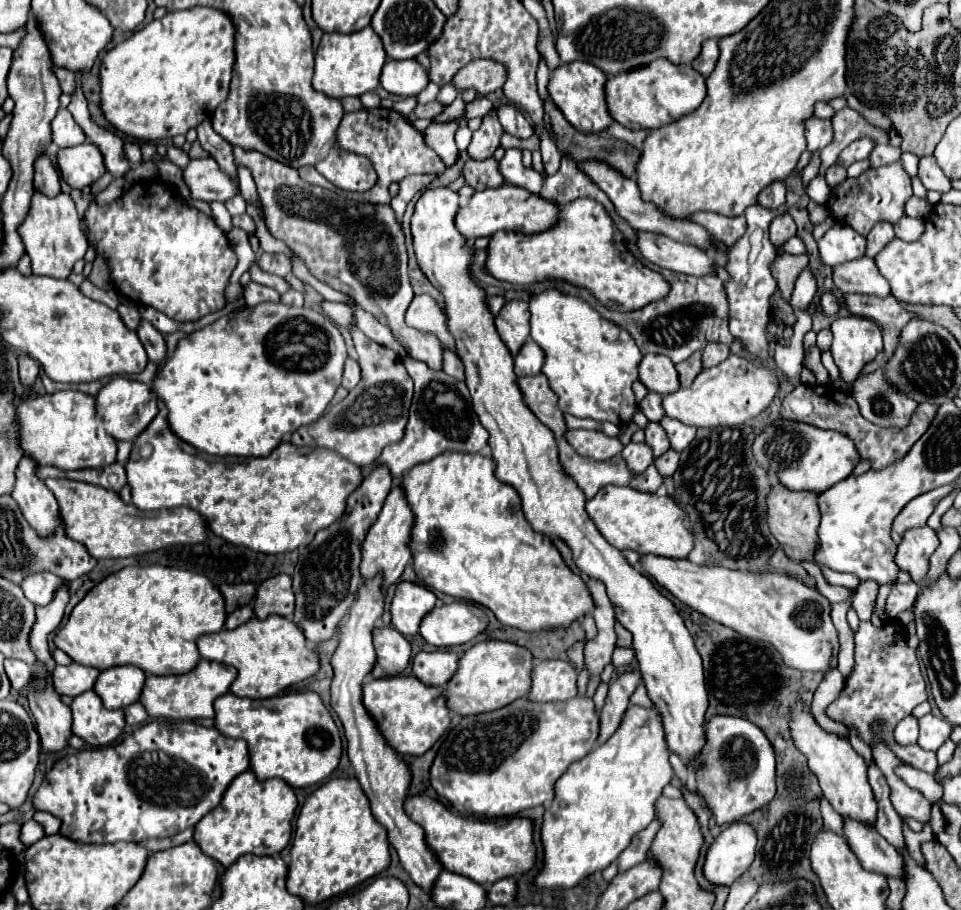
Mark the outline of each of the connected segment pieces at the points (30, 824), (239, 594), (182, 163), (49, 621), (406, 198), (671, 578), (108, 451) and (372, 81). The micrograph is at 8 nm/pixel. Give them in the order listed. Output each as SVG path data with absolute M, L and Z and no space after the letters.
M28 820L28 822L24 822L24 826L22 826L22 834L20 834L20 840L22 840L26 846L34 844L34 842L40 840L42 836L44 836L44 828L42 828L42 824L38 824L36 820Z
M222 584L220 586L220 592L226 600L226 612L230 610L236 610L240 606L246 606L246 604L252 604L254 600L254 594L256 594L256 586L254 584Z
M170 144L170 146L168 146L166 156L168 156L168 160L170 160L170 162L174 162L174 164L176 164L176 166L180 166L180 168L186 168L186 164L190 162L188 154L186 154L182 148L176 148L174 144Z
M68 582L56 592L56 598L48 606L36 608L36 624L30 634L30 646L36 658L48 666L48 674L54 668L54 660L48 650L48 636L60 626L66 604L68 604Z
M422 174L422 176L410 176L410 178L404 178L400 182L400 194L396 198L392 198L390 206L394 208L396 212L396 220L402 224L402 216L404 216L404 210L406 210L406 204L414 198L414 194L426 190L432 182L436 180L436 176L432 174Z
M646 554L640 558L642 570L682 604L706 618L734 628L738 634L774 644L786 666L798 670L826 672L838 652L838 632L830 618L830 602L814 588L790 574L740 572L722 566L698 566L690 560L672 560Z
M54 392L28 398L18 404L20 446L40 466L56 466L64 472L80 468L100 468L116 462L116 440L102 428L96 418L96 398L82 392Z
M370 26L352 34L324 34L320 46L314 54L314 78L312 88L316 92L326 94L328 98L344 98L344 96L360 96L364 92L372 92L380 82L380 70L386 62L386 52L378 34Z

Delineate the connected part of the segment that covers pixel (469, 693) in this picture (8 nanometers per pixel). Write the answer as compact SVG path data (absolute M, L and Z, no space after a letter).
M484 640L474 644L470 650L466 650L466 654L460 658L458 662L458 672L452 676L452 680L448 682L444 696L448 698L448 708L454 714L480 714L480 712L490 712L490 710L498 710L508 706L510 702L524 698L532 686L532 666L534 666L534 656L530 654L528 648L518 646L514 642L506 642L506 640Z

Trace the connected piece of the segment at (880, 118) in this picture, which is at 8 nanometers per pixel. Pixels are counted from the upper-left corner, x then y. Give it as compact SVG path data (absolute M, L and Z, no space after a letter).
M846 96L846 100L848 100L848 106L850 106L852 110L856 110L858 114L862 114L870 126L874 126L874 128L878 128L878 130L882 130L882 132L890 132L890 130L892 130L892 122L888 122L888 118L884 118L884 114L862 106L854 96Z

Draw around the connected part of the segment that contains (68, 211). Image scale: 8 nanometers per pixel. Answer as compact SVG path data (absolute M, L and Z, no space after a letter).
M36 192L26 220L18 226L18 234L26 246L26 254L32 260L32 274L38 276L66 278L72 272L74 264L82 260L88 250L86 236L80 228L80 218L68 194L58 194L56 198L48 198Z

